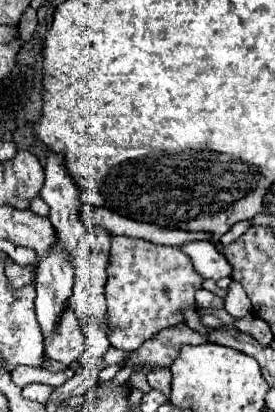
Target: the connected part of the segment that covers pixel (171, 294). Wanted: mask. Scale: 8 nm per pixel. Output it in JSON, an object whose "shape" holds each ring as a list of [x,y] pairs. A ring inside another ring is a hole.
{"shape":[[[113,236],[105,286],[109,326],[113,326],[113,334],[109,336],[111,346],[129,352],[159,330],[181,324],[183,318],[179,312],[195,306],[195,292],[201,284],[203,278],[179,248],[159,246],[131,236]]]}

